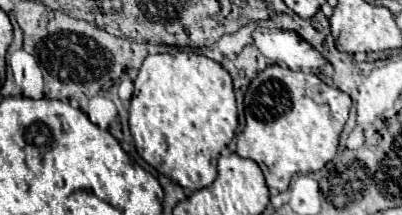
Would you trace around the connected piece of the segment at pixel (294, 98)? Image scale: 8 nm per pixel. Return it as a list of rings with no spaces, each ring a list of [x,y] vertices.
[[[268,65],[262,73],[258,73],[250,81],[244,105],[246,105],[246,127],[238,135],[236,153],[266,167],[278,179],[288,181],[294,173],[320,171],[328,161],[332,161],[352,101],[344,91],[340,91],[338,87],[330,87],[312,71],[292,71],[288,67]]]

